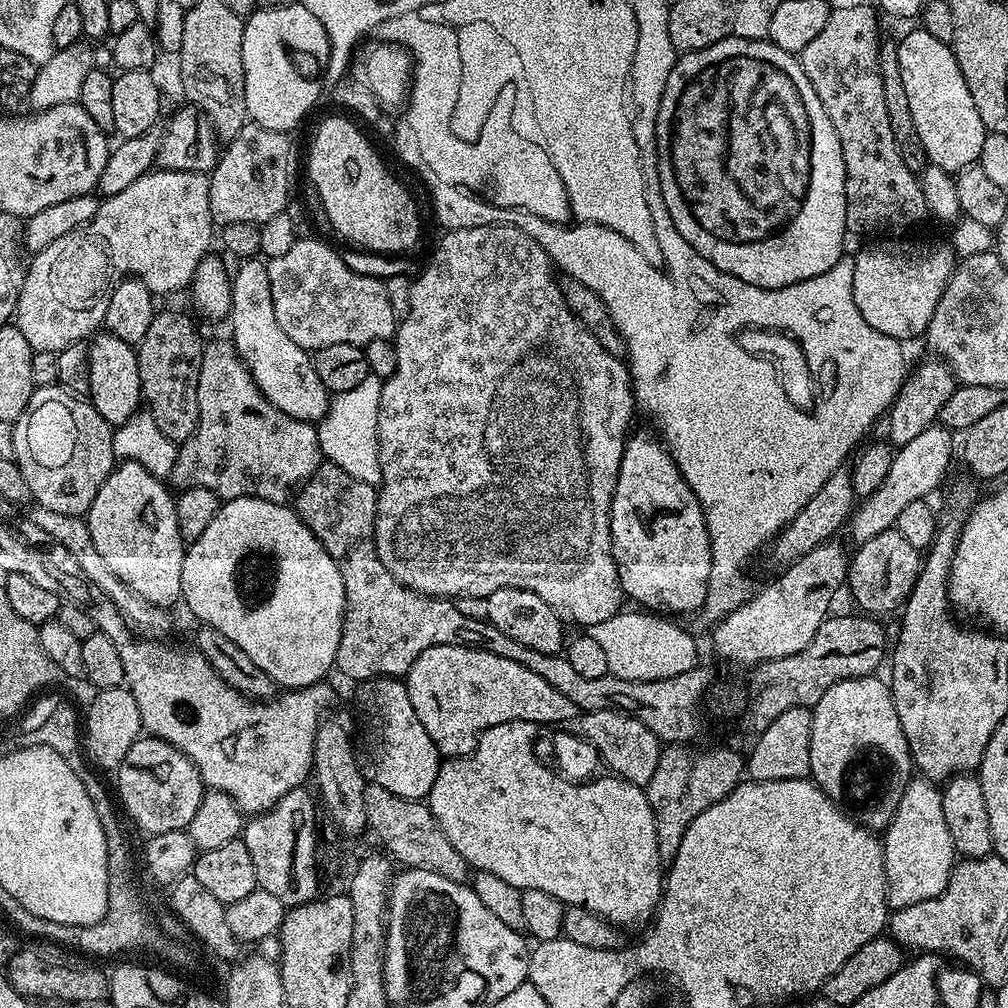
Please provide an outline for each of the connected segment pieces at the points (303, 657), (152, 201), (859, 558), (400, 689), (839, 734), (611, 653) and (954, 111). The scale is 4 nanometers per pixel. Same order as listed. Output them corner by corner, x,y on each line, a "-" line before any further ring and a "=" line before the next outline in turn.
240,496
236,500
223,501
218,514
214,514
214,522
210,522
210,526
206,526
202,538
193,540
187,545
182,562
182,590
180,594
182,604
185,604
197,616
197,621
200,624
208,624
214,630
218,630
218,634
226,634
226,638
230,638
230,642
234,642
234,646
246,650
250,659
281,689
305,688
311,684
321,683
325,679
324,675
328,671
330,673
333,671
338,654
338,642
344,625
342,574
338,570
334,558
330,558
330,554
326,554
320,539
302,522
295,507
288,504
266,502
253,496
=
150,171
142,178
138,178
138,182
134,182
134,186
126,186
126,190
122,190
122,194
114,194
101,199
100,209
94,214
94,218
90,222
86,222
86,226
82,226
78,230
70,230
70,234
62,234
62,238
50,242
50,246
46,246
46,250
35,253
31,257
32,261
28,264
28,273
25,274
24,280
22,276
22,279
19,281
16,311
14,313
16,328
22,330
23,336
26,337
26,342
30,342
33,352
57,353
71,344
87,341
103,325
106,308
110,303
111,292
114,291
116,284
125,277
139,277
153,294
159,294
159,292
180,292
183,288
185,291
191,285
200,261
209,255
211,248
208,247
211,246
212,240
214,244
214,225
212,223
212,215
210,214
209,190
210,182
208,181
208,176
202,172
=
891,527
882,534
874,534
874,538
870,538
855,550
857,552
853,551
848,561
846,588
847,591
852,591
852,596
856,599
857,606
860,607
857,609
864,614
880,614
876,612
892,612
895,608
896,611
903,609
908,596
914,590
916,579
920,573
921,549
910,546
910,542
906,542
906,538
902,538
902,534
898,534
895,527
=
378,676
374,680
363,681
359,688
360,712
364,715
364,729
361,730
360,736
358,732
358,759
365,781
386,786
386,790
390,790
390,794
398,794
398,798
424,800
434,786
434,778
438,778
442,757
440,751
434,746
430,734
426,734
426,726
422,726
422,722
418,722
418,714
414,714
407,683
400,678
=
876,674
859,676
858,678
850,678
849,680
838,682
834,686
830,686
830,690
826,690
826,694
822,694
820,701
812,708
812,733
810,734
811,779
816,781
817,786
835,804
839,804
841,808
851,813
857,824
862,824
865,828
873,830
883,830
888,827
888,823
892,821
894,814
898,810
898,802
902,802
902,794
906,790
906,786
914,778
914,765
912,755
910,754
910,746
906,742
906,734
902,734
902,722
898,722
898,710
894,710
892,689
885,681
883,684
878,677
879,675
=
647,610
632,611
636,612
615,612
606,622
598,622
590,628
594,642
606,653
606,666
611,675
627,680
661,680
697,667
696,640
672,621
675,619
=
916,26
913,32
906,33
898,40
896,53
898,66
902,70
902,86
906,86
906,99
910,101
910,118
914,118
914,127
918,130
918,138
922,138
922,146
929,161
953,174
973,167
982,154
986,129
951,47
938,42
938,38
934,38
934,34
930,34
924,27

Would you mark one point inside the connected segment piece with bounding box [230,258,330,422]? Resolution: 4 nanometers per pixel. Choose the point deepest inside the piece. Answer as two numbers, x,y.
283,371

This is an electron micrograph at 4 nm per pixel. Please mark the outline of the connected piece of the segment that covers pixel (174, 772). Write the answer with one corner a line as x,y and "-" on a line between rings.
141,735
140,739
126,750
119,768
115,769
116,788
128,816
144,831
157,836
170,830
187,829
190,818
198,811
206,791
206,785
198,774
194,762
186,758
174,746
157,736

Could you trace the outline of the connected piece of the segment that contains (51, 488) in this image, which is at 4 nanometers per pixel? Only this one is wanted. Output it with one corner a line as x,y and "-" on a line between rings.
53,386
36,388
26,410
14,421
13,454
22,478
26,478
29,497
39,507
58,510
58,514
84,516
94,502
94,494
106,482
114,467
116,455
112,449
113,425
107,424
98,410
87,399
74,396
65,388

